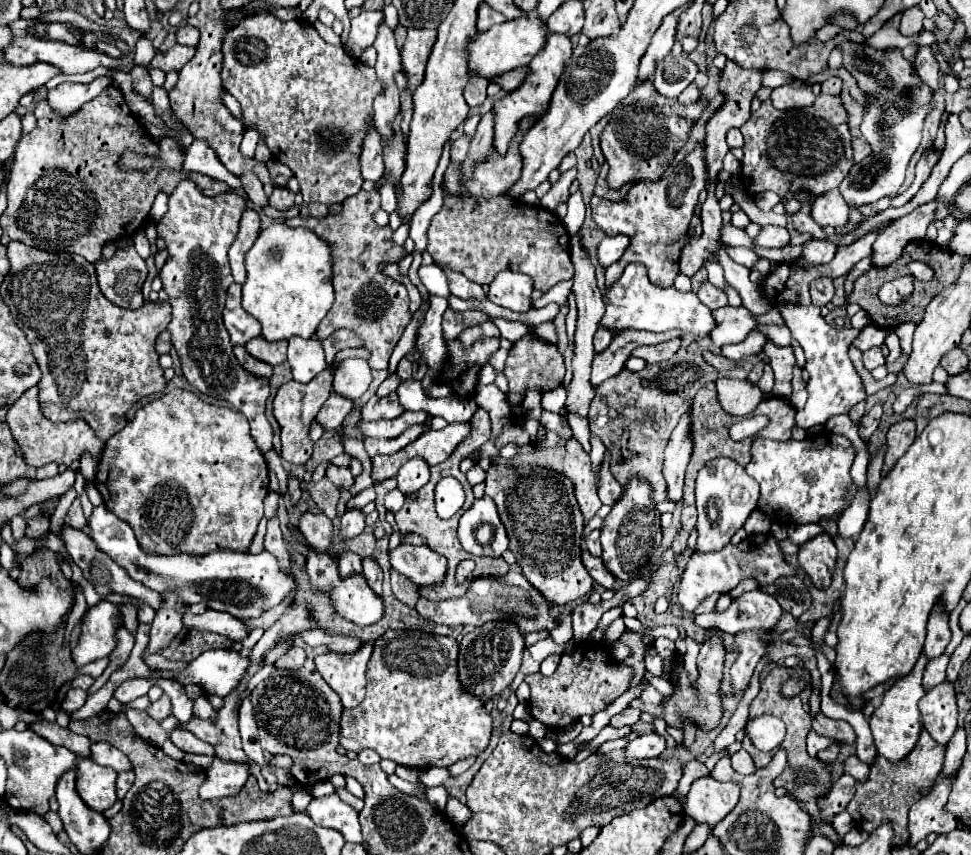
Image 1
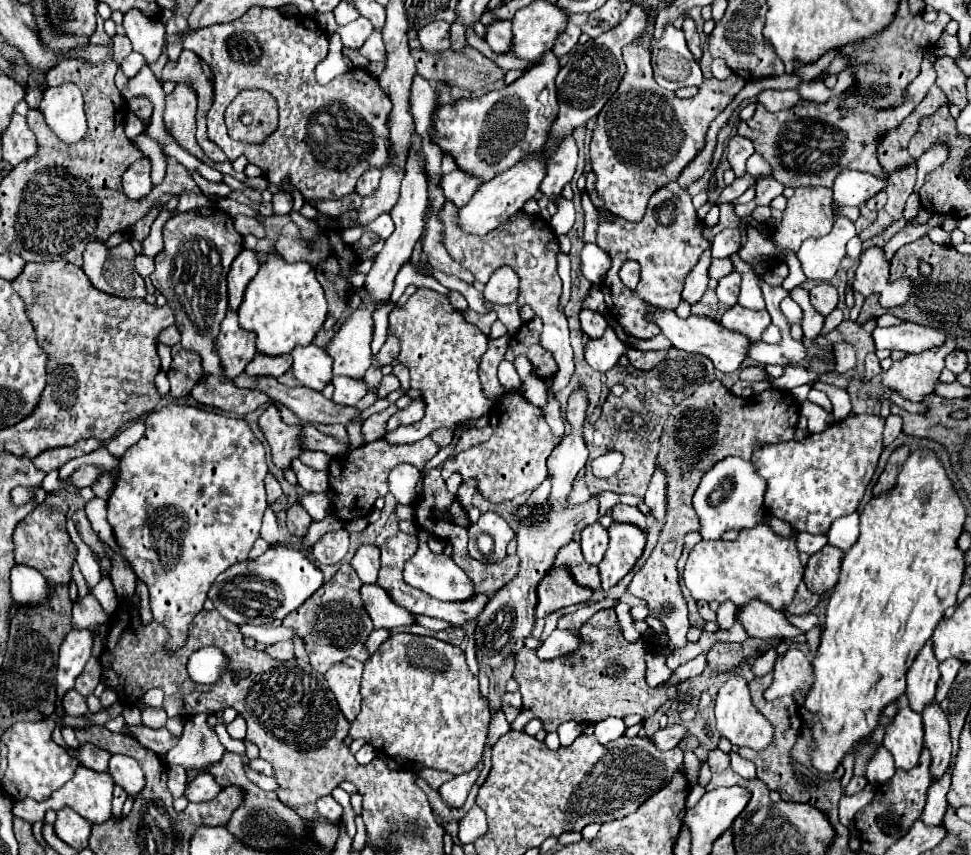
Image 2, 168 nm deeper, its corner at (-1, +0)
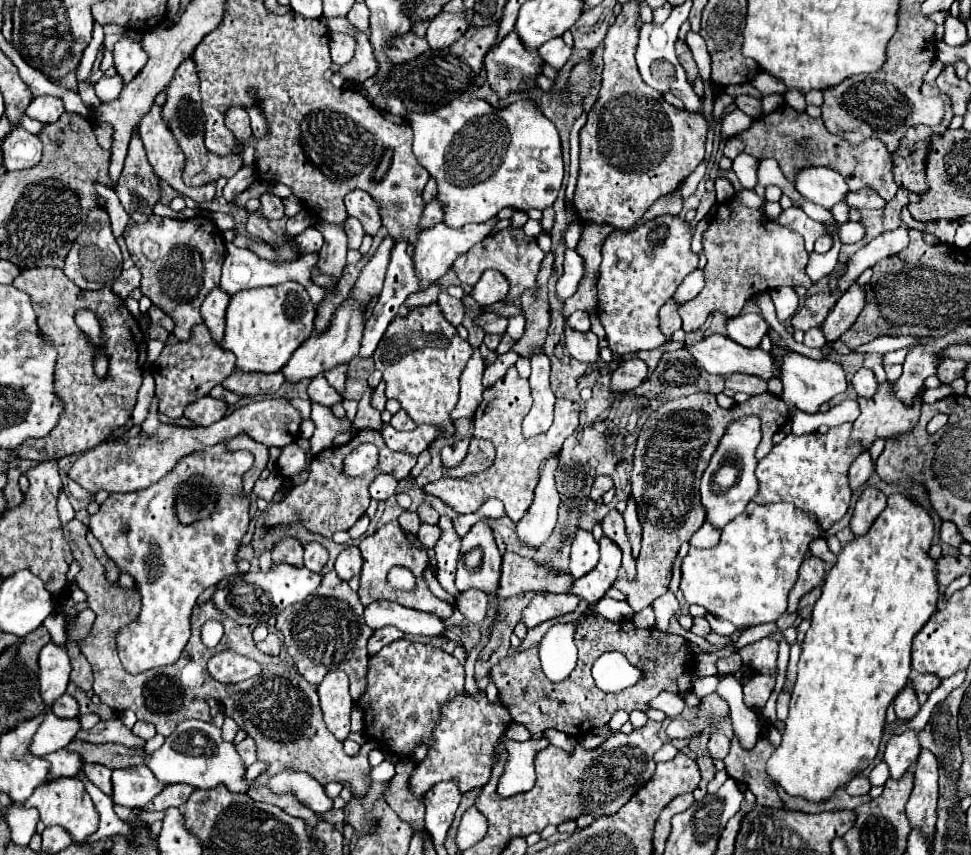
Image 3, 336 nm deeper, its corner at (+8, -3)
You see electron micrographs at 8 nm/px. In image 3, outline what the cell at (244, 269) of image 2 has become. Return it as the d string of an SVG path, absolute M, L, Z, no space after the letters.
M214 287L206 301L202 303L202 317L208 325L210 333L214 335L214 341L222 341L224 337L224 325L226 325L226 309L230 303L230 295L222 287Z

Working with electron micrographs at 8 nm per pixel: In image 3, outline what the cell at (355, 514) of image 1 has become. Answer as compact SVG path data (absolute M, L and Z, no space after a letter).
M316 541L308 543L304 547L304 565L310 569L310 571L322 571L322 567L326 565L328 561L328 549Z

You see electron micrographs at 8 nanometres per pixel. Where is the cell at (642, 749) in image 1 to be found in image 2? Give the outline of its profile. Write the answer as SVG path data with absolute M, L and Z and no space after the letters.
M673 724L669 728L661 728L653 734L653 742L659 750L671 750L675 748L681 740L685 738L685 726L683 724Z

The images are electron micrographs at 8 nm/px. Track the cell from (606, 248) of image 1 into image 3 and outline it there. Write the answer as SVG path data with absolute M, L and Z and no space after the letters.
M566 249L564 253L564 271L558 279L558 299L568 299L580 285L582 281L582 275L586 273L586 265L584 265L584 259L578 255L576 249Z

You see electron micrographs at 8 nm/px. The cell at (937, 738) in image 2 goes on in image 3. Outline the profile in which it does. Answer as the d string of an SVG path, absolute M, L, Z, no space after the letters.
M922 749L914 765L914 789L906 803L906 815L912 827L922 829L926 835L934 835L936 825L936 801L938 801L938 759Z

